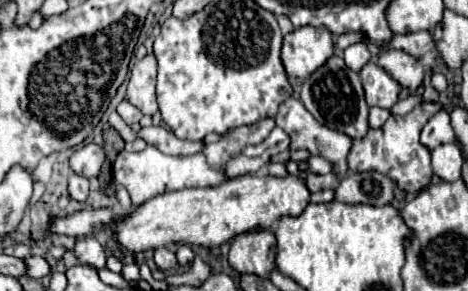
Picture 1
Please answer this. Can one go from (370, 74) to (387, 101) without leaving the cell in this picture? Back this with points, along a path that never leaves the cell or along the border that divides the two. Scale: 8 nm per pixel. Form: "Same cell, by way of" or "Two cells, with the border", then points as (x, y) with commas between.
Same cell, by way of (387, 85)

